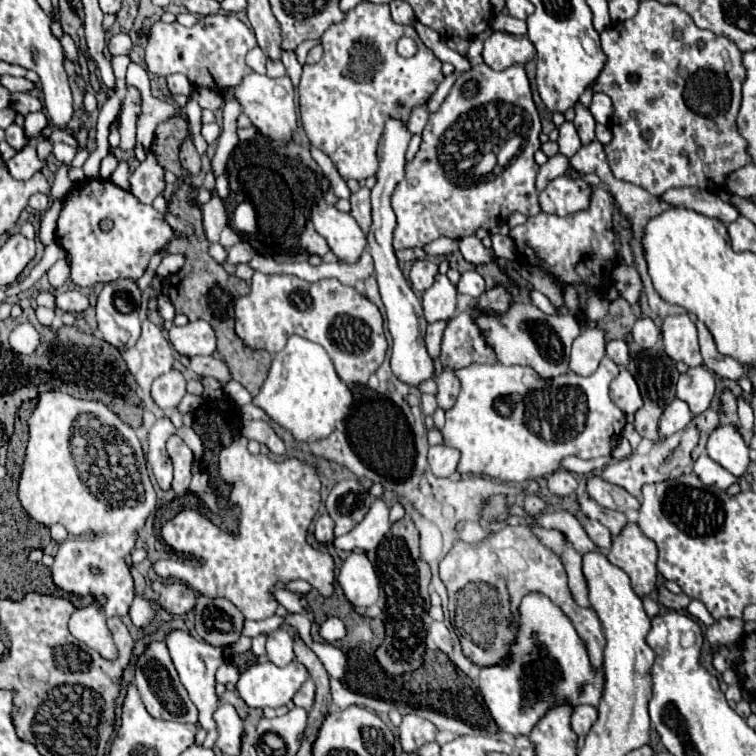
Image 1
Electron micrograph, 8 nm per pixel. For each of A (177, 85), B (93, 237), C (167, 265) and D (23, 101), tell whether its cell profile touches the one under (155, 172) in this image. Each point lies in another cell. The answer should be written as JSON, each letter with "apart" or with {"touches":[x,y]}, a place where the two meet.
{"A":"apart","B":{"touches":[139,199]},"C":"apart","D":"apart"}

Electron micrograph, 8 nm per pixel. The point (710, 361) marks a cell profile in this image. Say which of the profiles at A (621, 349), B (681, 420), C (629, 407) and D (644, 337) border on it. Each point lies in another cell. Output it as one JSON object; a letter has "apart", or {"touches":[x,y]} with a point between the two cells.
{"A":"apart","B":"apart","C":"apart","D":"apart"}

